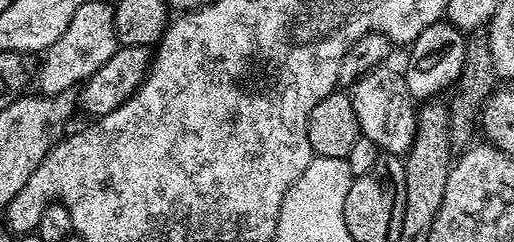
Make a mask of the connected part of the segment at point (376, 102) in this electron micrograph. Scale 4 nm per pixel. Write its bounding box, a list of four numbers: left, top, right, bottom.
[349,64,418,156]

